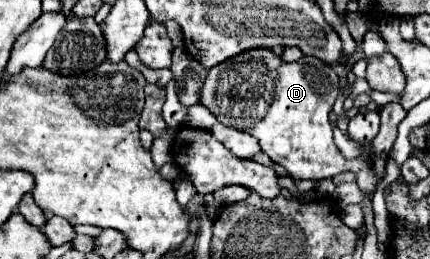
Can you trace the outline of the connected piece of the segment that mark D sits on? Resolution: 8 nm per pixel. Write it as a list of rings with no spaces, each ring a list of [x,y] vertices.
[[[267,47],[243,51],[207,71],[199,103],[205,105],[223,125],[249,131],[259,139],[263,153],[287,169],[293,179],[325,179],[341,171],[353,171],[357,185],[369,193],[375,185],[371,163],[343,159],[333,143],[329,113],[339,95],[339,79],[327,63],[313,55],[285,63]]]

